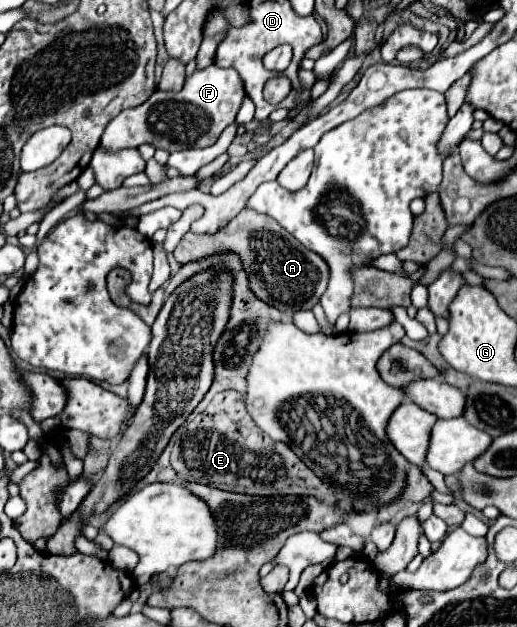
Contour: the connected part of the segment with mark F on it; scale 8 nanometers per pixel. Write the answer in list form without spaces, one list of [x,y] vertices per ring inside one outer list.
[[[216,64],[196,70],[180,92],[162,92],[146,100],[144,106],[122,110],[104,130],[104,148],[138,148],[140,144],[154,144],[168,152],[186,148],[206,148],[212,146],[222,130],[234,124],[236,114],[246,98],[244,82],[234,68],[220,68]]]

